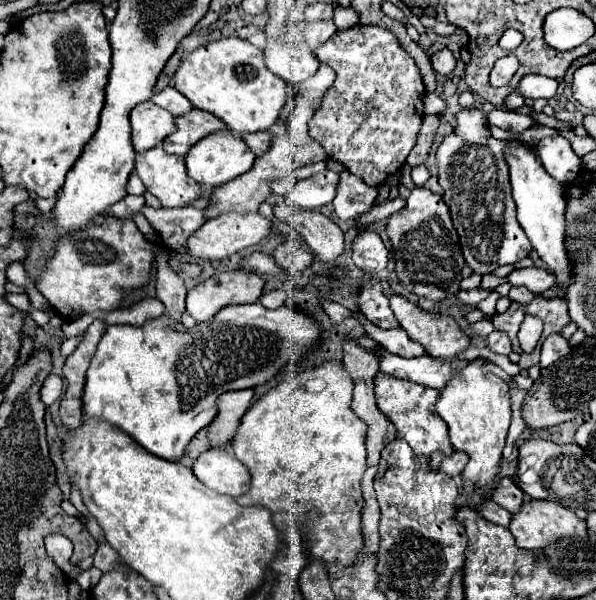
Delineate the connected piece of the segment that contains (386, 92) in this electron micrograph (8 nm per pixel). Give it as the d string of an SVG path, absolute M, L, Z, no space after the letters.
M354 26L348 30L340 30L322 46L318 46L314 54L320 62L328 64L336 72L336 80L326 90L322 104L316 108L312 120L308 122L310 136L324 146L330 158L342 162L368 186L378 186L388 174L396 174L406 164L406 156L416 144L424 116L422 100L426 94L420 70L416 62L406 54L406 50L398 44L396 36L380 26Z

